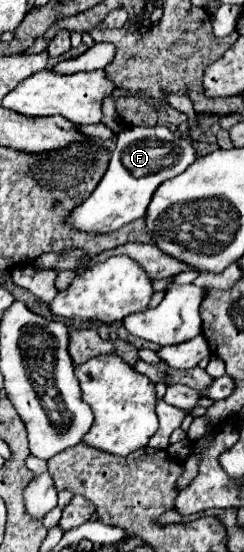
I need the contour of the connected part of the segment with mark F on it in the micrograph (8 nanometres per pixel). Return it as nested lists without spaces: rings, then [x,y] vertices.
[[[132,126],[118,132],[116,138],[118,144],[110,154],[110,164],[104,178],[100,180],[92,196],[84,204],[80,204],[68,218],[68,224],[72,224],[74,228],[92,234],[108,234],[132,220],[146,216],[148,204],[158,186],[182,174],[196,160],[192,142],[178,138],[166,126]]]

